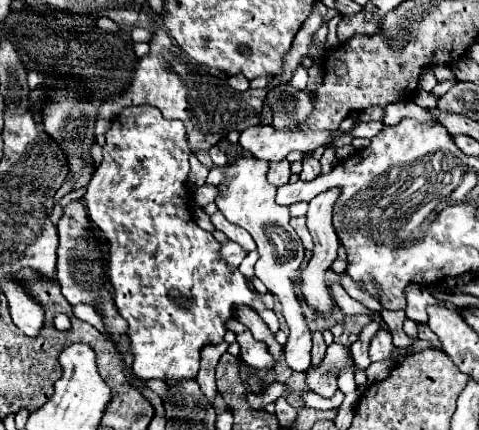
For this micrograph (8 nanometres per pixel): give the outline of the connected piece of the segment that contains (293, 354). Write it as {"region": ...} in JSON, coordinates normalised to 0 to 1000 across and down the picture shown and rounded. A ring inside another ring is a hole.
{"region":[[[499,367],[491,381],[482,381],[470,419],[457,428],[449,474],[478,516],[499,521],[528,549],[541,586],[532,642],[578,693],[587,730],[603,758],[603,786],[595,800],[599,847],[620,865],[637,865],[649,851],[649,767],[633,735],[633,698],[616,679],[616,647],[599,642],[599,614],[620,595],[624,549],[603,521],[603,484],[574,470],[574,433],[557,423],[557,377],[541,367]]]}

